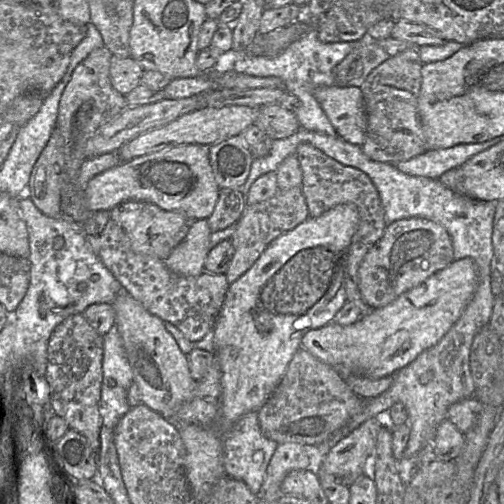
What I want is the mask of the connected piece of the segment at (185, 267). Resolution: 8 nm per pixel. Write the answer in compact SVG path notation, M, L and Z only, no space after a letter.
M207 219L193 220L184 240L164 260L166 267L186 277L201 275L210 251L211 233Z

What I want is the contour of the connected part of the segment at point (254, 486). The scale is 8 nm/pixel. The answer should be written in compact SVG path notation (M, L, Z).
M258 412L243 415L223 436L223 463L226 475L243 481L252 493L258 495L277 445L275 441L263 434L259 425Z

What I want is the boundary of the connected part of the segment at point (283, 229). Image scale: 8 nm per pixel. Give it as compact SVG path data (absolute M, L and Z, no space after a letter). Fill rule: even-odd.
M301 186L278 191L265 201L246 205L241 218L236 223L236 230L230 238L235 252L225 273L229 284L249 270L272 241L294 229L309 217L308 206Z

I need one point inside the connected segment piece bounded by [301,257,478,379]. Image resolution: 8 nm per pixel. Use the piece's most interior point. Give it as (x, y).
(380, 344)

